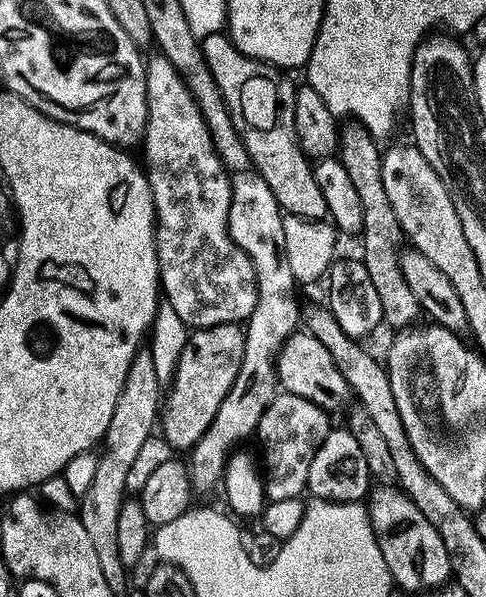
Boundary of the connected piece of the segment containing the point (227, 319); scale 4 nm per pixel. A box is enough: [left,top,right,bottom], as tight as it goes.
[145,55,258,331]

